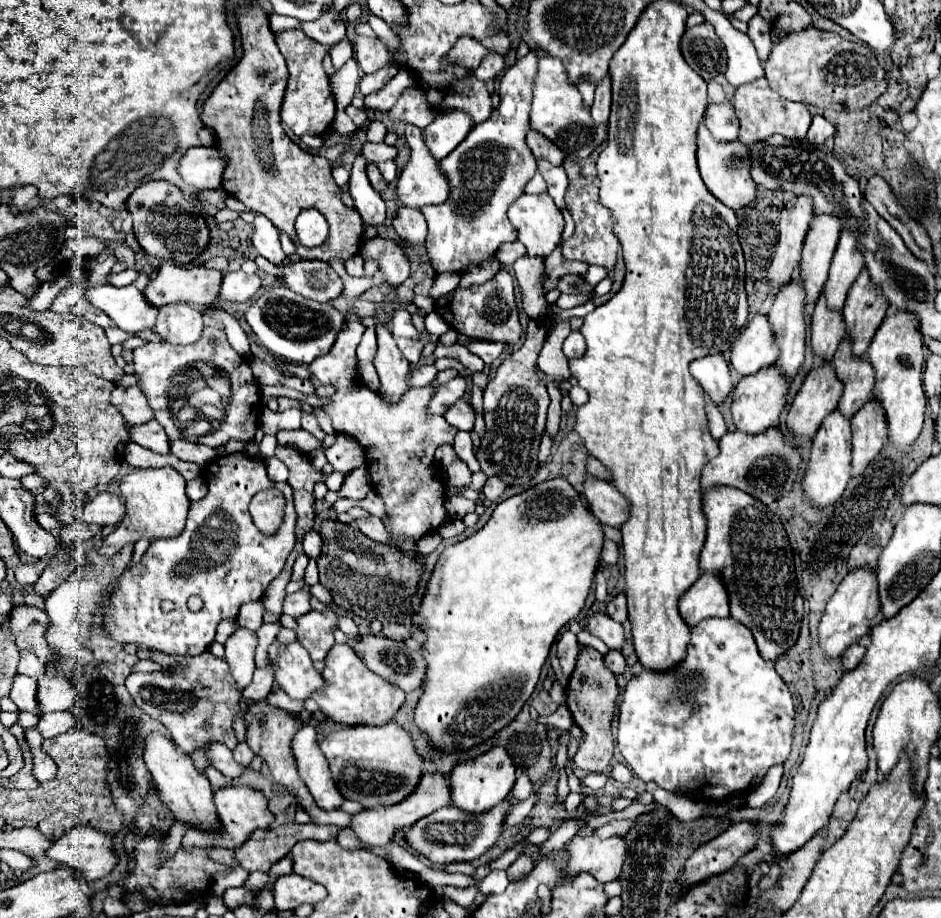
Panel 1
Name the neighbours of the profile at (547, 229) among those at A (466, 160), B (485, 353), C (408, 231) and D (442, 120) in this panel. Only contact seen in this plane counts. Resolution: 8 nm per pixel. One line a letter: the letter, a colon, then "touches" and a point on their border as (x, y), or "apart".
A: touches (509, 218)
B: apart
C: apart
D: apart

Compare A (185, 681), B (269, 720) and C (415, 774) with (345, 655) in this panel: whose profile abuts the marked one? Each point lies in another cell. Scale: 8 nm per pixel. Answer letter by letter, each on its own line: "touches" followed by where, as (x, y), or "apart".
A: apart
B: apart
C: touches (367, 724)

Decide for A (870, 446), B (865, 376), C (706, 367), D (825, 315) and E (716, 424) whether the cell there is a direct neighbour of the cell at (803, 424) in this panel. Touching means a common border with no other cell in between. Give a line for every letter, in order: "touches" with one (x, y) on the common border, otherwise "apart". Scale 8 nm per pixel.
A: apart
B: touches (840, 380)
C: apart
D: touches (824, 360)
E: apart

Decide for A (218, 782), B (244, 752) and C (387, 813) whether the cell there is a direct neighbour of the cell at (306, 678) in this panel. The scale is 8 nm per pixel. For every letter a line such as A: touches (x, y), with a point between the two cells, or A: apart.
A: apart
B: apart
C: apart

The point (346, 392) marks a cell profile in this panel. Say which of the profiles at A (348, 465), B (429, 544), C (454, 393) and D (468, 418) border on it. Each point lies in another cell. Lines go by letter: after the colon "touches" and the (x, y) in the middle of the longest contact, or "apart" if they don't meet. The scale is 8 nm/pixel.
A: touches (356, 442)
B: touches (429, 533)
C: touches (430, 401)
D: touches (450, 423)

